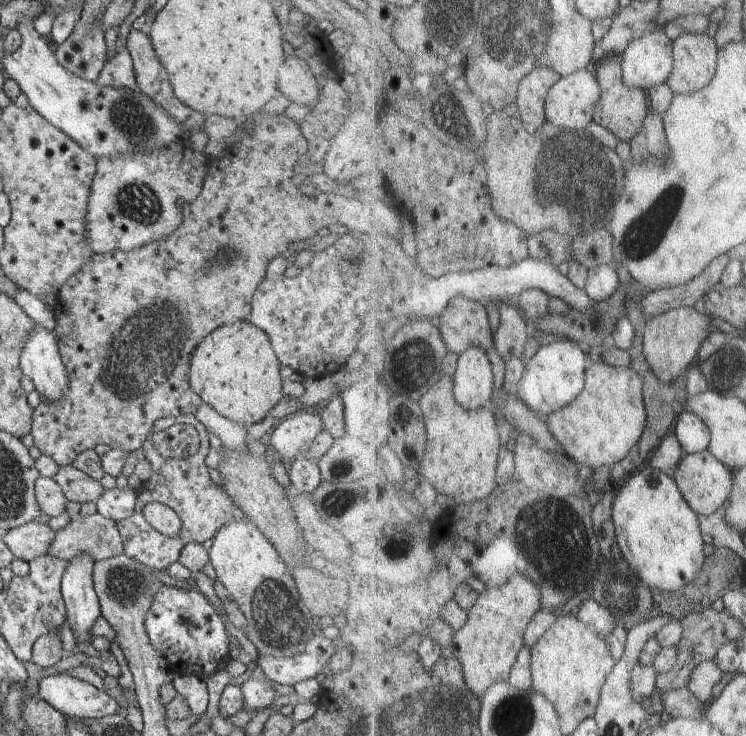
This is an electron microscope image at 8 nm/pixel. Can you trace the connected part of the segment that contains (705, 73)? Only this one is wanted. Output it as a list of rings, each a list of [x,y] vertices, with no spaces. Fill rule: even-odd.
[[[687,33],[675,41],[677,64],[668,83],[677,94],[691,94],[712,84],[721,63],[721,47],[716,37]]]

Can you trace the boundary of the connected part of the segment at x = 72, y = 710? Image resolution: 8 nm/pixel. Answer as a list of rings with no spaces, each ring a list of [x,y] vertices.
[[[56,673],[54,676],[43,677],[38,682],[34,693],[62,715],[70,716],[76,720],[102,719],[119,713],[121,709],[118,702],[108,696],[106,690],[98,690],[92,684],[88,684],[84,680],[78,680],[78,678],[72,678],[72,676],[68,676],[65,673]]]

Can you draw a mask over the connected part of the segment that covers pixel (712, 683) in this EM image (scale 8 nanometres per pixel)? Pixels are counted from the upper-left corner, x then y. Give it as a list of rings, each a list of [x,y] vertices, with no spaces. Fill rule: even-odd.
[[[712,660],[698,668],[690,687],[698,698],[702,698],[706,703],[712,703],[728,680],[729,675],[722,669],[722,666]]]

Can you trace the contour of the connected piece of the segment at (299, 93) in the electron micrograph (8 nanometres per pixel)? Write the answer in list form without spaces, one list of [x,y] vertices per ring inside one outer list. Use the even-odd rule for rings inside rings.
[[[296,55],[285,58],[285,65],[278,76],[278,90],[292,103],[300,105],[306,102],[306,96],[319,94],[316,78],[308,63]]]

